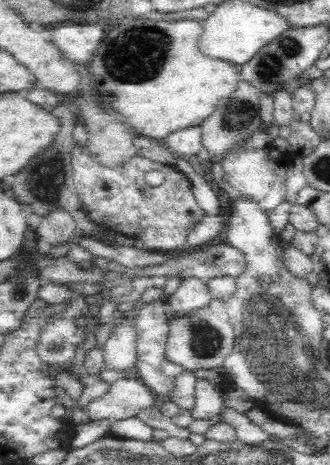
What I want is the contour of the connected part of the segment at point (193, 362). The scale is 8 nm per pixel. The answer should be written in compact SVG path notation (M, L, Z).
M213 297L205 308L189 310L183 316L173 316L169 310L168 337L164 355L167 360L181 365L189 371L193 369L213 369L223 367L224 360L234 345L234 332L224 306L224 302Z

